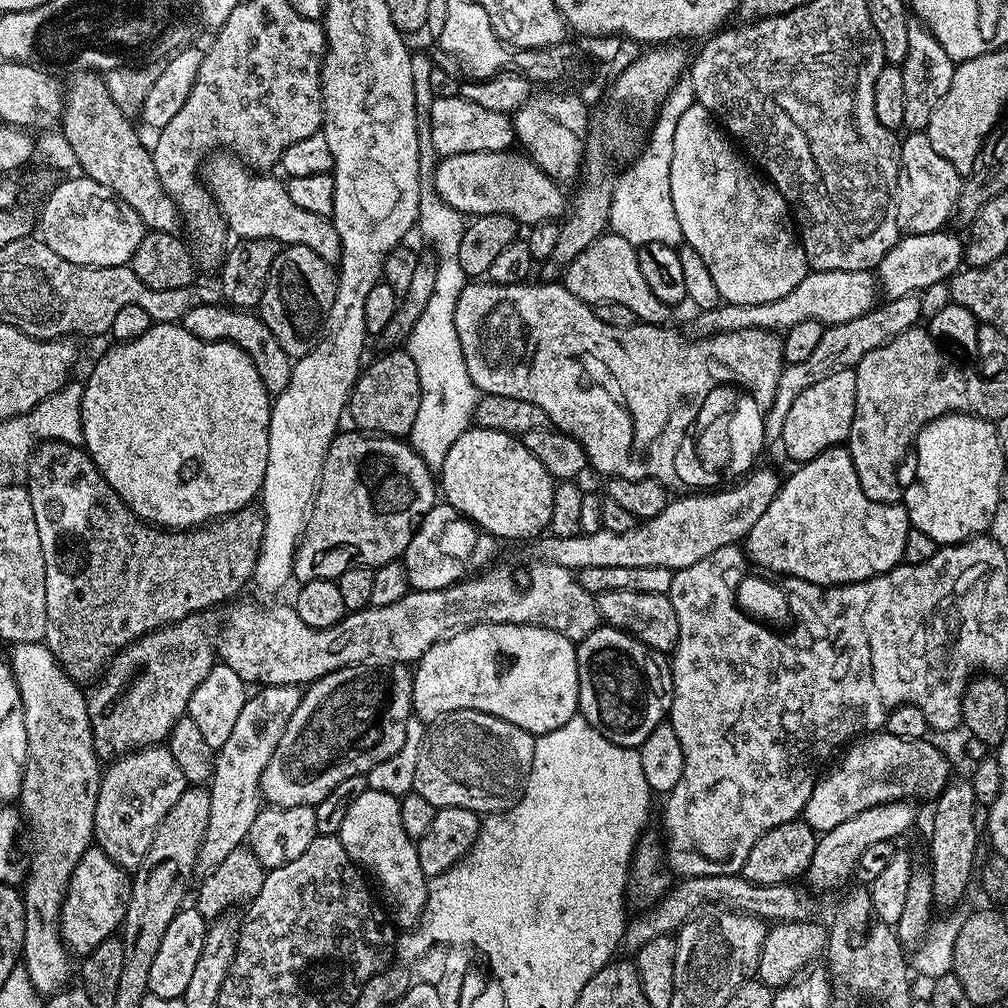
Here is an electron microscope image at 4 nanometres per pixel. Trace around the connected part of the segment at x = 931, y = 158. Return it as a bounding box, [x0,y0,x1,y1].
[896,131,962,236]

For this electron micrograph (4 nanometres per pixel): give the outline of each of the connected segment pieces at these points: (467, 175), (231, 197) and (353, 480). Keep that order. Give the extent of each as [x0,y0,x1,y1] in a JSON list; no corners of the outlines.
[[434,151,568,226],[202,150,340,265],[293,430,438,584]]

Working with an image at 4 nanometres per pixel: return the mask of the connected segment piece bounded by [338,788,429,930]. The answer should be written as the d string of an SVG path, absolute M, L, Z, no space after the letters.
M369 788L359 798L354 798L354 806L350 806L338 835L346 854L350 854L355 864L373 881L376 879L380 883L379 895L393 925L397 929L415 929L426 906L429 877L422 874L415 843L406 830L402 830L399 799L382 790Z

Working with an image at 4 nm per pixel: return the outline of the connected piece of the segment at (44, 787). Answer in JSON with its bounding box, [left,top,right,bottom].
[10,642,102,994]

